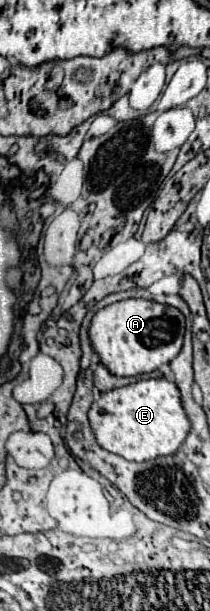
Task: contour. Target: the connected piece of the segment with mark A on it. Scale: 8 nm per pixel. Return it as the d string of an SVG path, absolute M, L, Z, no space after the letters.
M125 299L111 303L95 313L89 327L91 345L101 363L117 377L151 373L173 361L183 345L185 317L179 309L149 299Z

